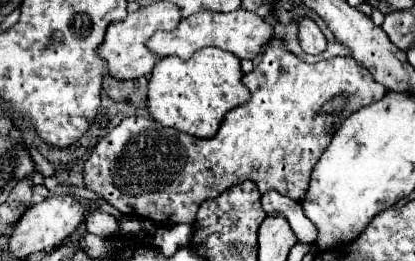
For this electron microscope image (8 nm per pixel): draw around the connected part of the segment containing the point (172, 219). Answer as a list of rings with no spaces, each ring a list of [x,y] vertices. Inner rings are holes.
[[[273,39],[265,45],[261,63],[251,73],[243,75],[243,85],[251,91],[251,99],[231,109],[217,135],[211,139],[197,139],[175,129],[165,129],[149,117],[123,119],[107,137],[103,137],[95,145],[91,157],[87,159],[83,167],[85,187],[107,199],[121,213],[151,219],[161,223],[163,227],[171,227],[175,223],[193,223],[203,201],[215,199],[225,189],[245,179],[253,181],[261,195],[265,195],[269,189],[275,189],[285,197],[301,201],[309,187],[311,169],[327,149],[343,117],[383,99],[383,95],[387,93],[387,89],[373,79],[371,71],[359,65],[353,57],[331,57],[319,63],[305,63],[297,55],[287,51],[281,39]],[[339,93],[345,93],[349,97],[343,111],[339,115],[323,113],[321,105]]]

